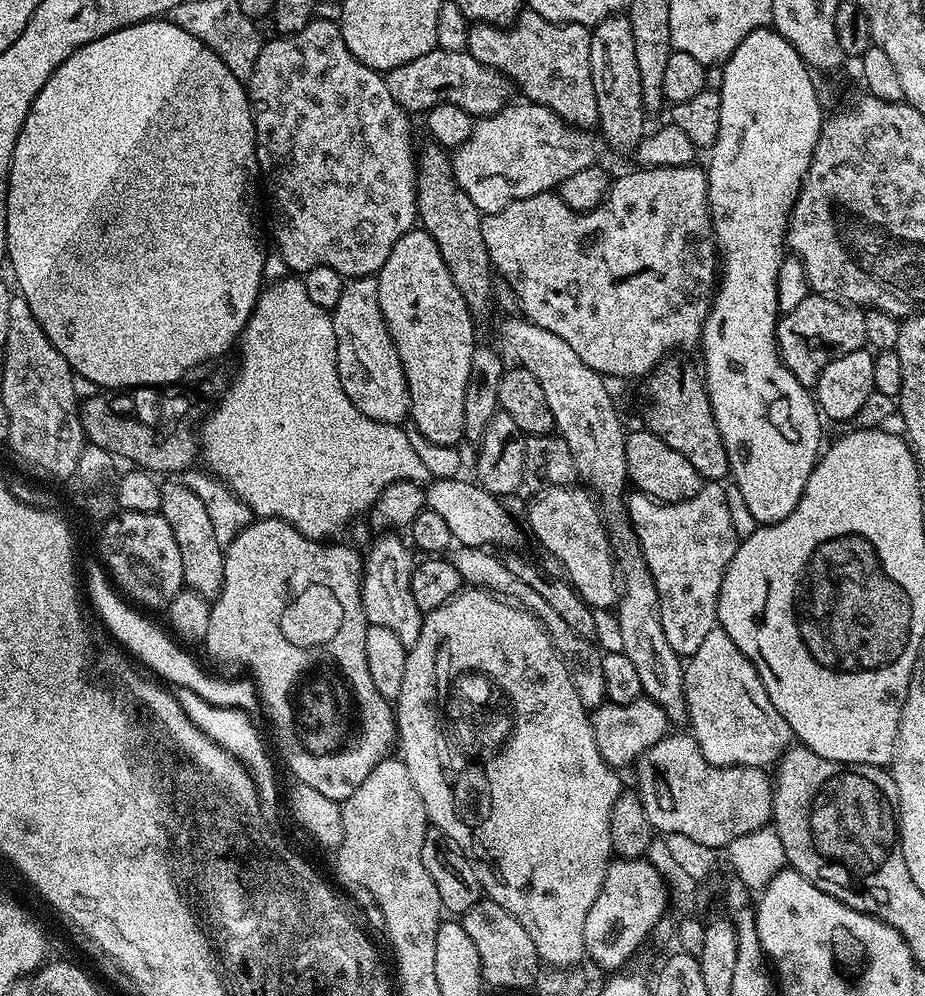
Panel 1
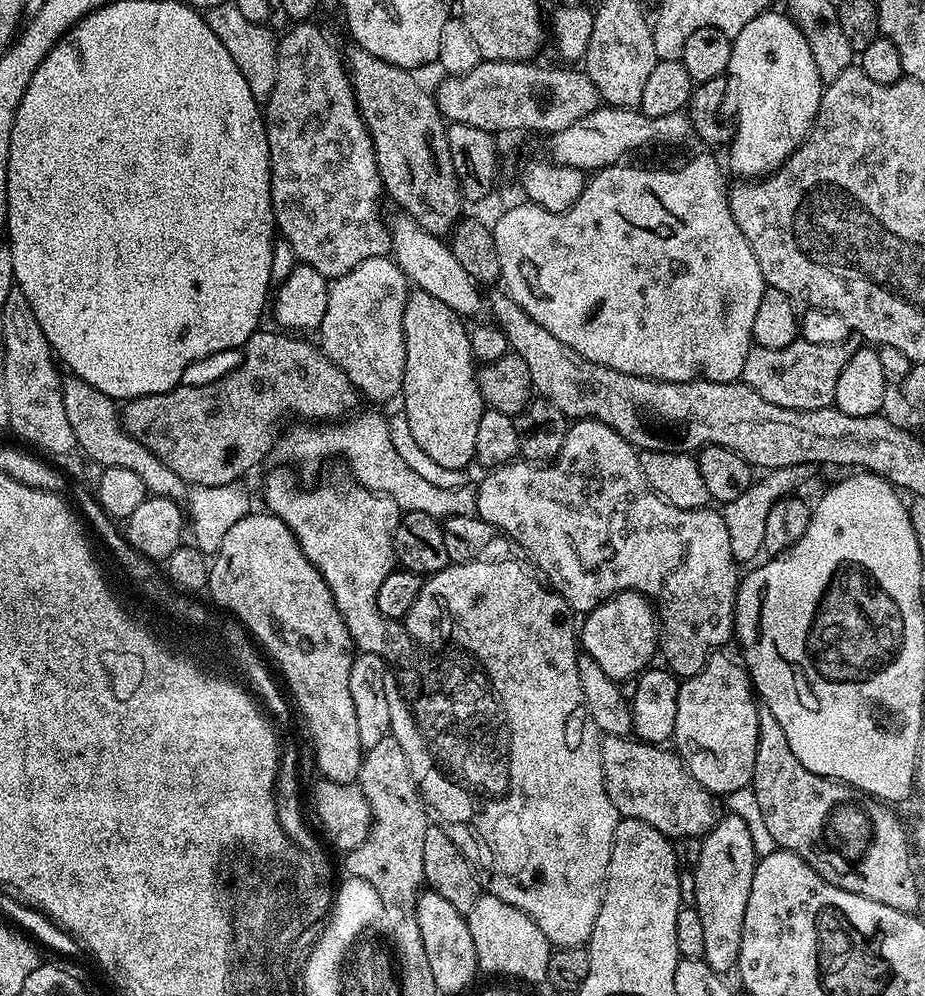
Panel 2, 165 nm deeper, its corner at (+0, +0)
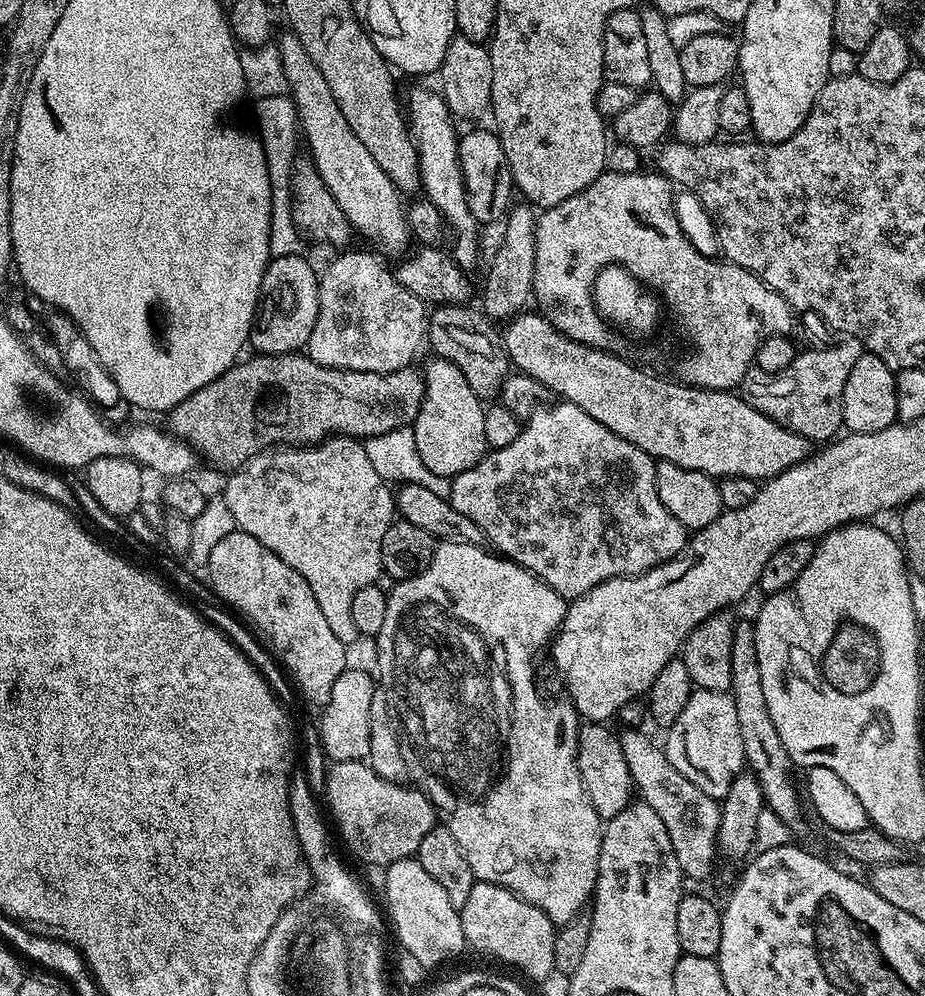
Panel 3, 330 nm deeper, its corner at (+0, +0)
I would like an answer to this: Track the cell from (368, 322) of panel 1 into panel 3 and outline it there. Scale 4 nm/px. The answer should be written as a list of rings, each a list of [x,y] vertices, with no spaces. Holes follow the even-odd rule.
[[[344,250],[325,272],[319,273],[320,301],[318,318],[306,345],[306,355],[314,362],[327,368],[358,370],[359,372],[393,372],[409,367],[416,351],[426,344],[426,305],[418,299],[402,282],[398,282],[395,271],[387,268],[375,251],[348,252]]]

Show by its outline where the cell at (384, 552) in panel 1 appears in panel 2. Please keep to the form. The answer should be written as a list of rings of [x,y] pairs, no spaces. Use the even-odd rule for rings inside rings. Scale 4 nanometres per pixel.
[[[272,476],[264,484],[263,507],[273,516],[282,518],[286,526],[296,535],[302,554],[322,574],[326,586],[330,586],[330,594],[338,606],[338,614],[342,614],[342,622],[350,634],[353,645],[360,652],[369,652],[384,657],[385,661],[403,661],[411,653],[413,643],[407,630],[399,620],[391,620],[382,614],[378,606],[378,589],[386,579],[386,574],[394,570],[396,555],[392,539],[398,526],[402,510],[394,498],[383,496],[381,492],[372,492],[369,488],[355,482],[348,484],[324,484],[321,488],[312,488],[307,492],[296,484],[291,484],[284,476]]]

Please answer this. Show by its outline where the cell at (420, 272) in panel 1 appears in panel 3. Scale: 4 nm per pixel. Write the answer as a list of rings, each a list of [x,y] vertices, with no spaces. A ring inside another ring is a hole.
[[[432,358],[428,365],[423,365],[424,373],[424,397],[422,398],[422,410],[418,418],[410,425],[414,432],[415,445],[418,455],[422,458],[426,469],[432,470],[434,474],[447,476],[449,478],[462,474],[462,470],[470,470],[489,451],[486,442],[486,422],[484,421],[485,405],[481,397],[470,390],[470,382],[462,378],[462,370],[449,360]]]

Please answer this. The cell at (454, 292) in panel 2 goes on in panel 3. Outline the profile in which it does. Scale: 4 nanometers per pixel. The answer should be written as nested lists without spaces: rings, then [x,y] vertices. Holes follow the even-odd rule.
[[[284,30],[280,40],[278,36],[278,47],[282,66],[286,69],[288,90],[300,119],[306,152],[308,148],[307,155],[318,170],[326,190],[330,190],[334,202],[338,202],[353,229],[359,235],[361,232],[366,239],[373,240],[377,244],[375,247],[385,257],[399,257],[407,253],[412,231],[408,228],[408,213],[396,185],[382,170],[382,166],[370,158],[370,150],[358,142],[358,134],[350,130],[350,122],[346,122],[342,110],[338,110],[338,102],[334,102],[334,94],[330,94],[330,85],[326,83],[326,78],[322,78],[322,70],[318,70],[318,66],[314,66],[314,58],[306,54],[306,46],[302,46],[302,42],[298,42],[290,30]]]

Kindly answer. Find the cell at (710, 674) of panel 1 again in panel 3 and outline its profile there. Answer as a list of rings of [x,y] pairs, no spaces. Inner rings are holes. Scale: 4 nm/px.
[[[696,688],[686,702],[686,710],[678,714],[678,722],[667,729],[668,741],[662,747],[670,766],[678,770],[698,790],[706,794],[723,798],[730,790],[730,782],[745,771],[746,761],[742,750],[742,733],[738,730],[738,709],[734,707],[734,698],[728,692],[715,692],[705,688]]]

